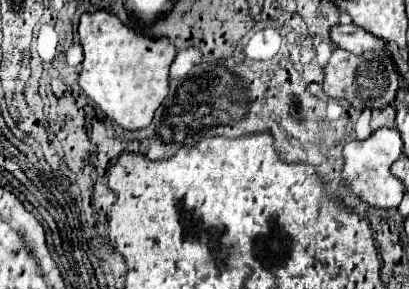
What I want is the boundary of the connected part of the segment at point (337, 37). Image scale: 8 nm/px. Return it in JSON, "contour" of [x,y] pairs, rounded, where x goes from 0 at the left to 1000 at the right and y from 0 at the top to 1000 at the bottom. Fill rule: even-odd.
{"contour":[[[824,83],[804,104],[804,131],[814,152],[824,152],[829,166],[839,173],[853,173],[863,180],[868,194],[897,180],[897,173],[927,173],[927,180],[941,180],[941,138],[927,138],[897,111],[888,111],[888,97],[868,90],[868,83],[853,83],[853,90],[839,90],[839,83]]]}

